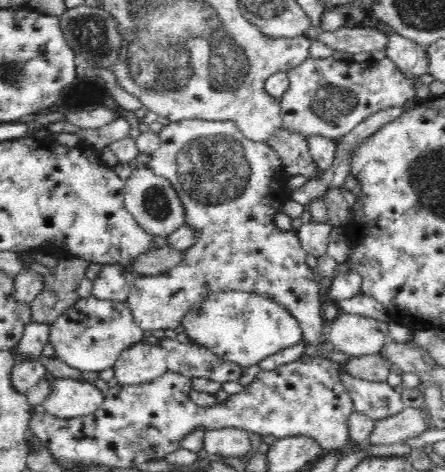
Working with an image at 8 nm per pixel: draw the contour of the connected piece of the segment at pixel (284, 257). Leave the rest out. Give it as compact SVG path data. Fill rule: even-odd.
M185 119L182 121L172 122L165 125L159 133L160 145L157 150L150 154L150 161L148 167L150 170L158 174L166 180L169 180L174 188L178 191L178 196L182 200L182 206L184 206L184 212L186 213L185 224L196 230L198 234L197 242L193 246L189 246L185 250L185 256L183 262L180 265L173 266L172 269L166 270L158 275L136 275L131 282L130 296L125 301L129 306L131 313L133 314L135 323L146 333L150 333L156 330L175 330L178 326L182 326L183 320L186 315L191 314L195 308L200 307L205 299L210 294L219 294L219 291L249 291L250 294L261 295L262 298L273 299L274 302L280 304L299 322L299 327L303 331L303 337L305 341L309 341L310 344L321 344L328 341L326 333L328 323L325 320L325 316L322 315L323 304L321 304L321 288L320 284L315 280L315 274L313 269L309 268L305 258L307 258L307 251L301 246L301 241L295 230L285 231L277 229L274 216L281 211L283 204L289 199L289 195L285 191L284 185L286 184L286 177L284 166L279 155L273 148L267 143L253 142L253 139L248 139L240 130L236 123L231 121L208 121L199 119Z

